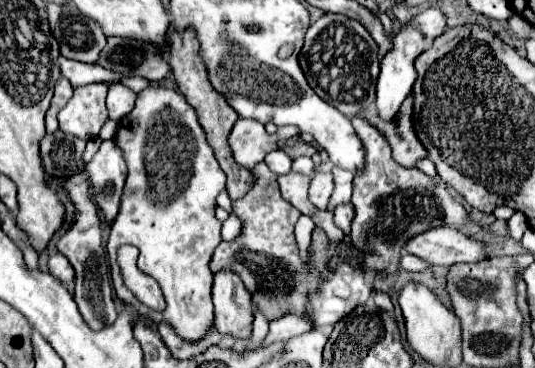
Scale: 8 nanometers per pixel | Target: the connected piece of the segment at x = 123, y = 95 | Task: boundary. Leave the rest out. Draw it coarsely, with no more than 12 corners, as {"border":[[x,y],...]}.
{"border":[[121,83],[109,85],[109,119],[133,111],[137,95]]}

